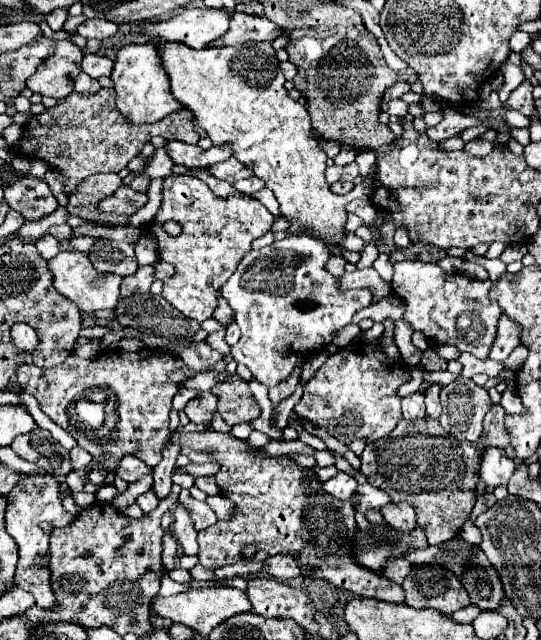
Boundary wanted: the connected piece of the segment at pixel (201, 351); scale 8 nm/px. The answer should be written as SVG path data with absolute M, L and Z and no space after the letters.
M201 341L201 343L193 343L191 347L187 347L179 357L193 373L207 373L217 361L221 361L223 355L211 349L205 341Z

